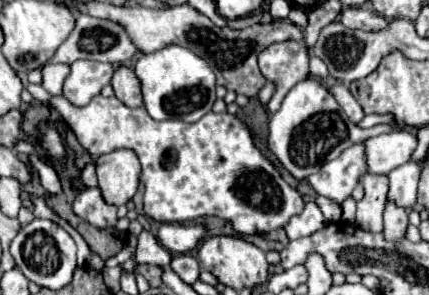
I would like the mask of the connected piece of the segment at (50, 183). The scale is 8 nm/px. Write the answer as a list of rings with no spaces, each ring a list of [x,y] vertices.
[[[29,155],[29,167],[39,175],[41,185],[45,187],[45,191],[49,194],[59,194],[62,191],[61,181],[57,171],[47,165],[41,157],[37,155]]]

